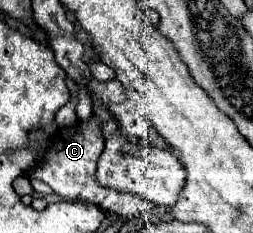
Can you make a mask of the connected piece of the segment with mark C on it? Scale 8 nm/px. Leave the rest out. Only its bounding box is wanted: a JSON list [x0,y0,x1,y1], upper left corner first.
[32,113,156,217]

